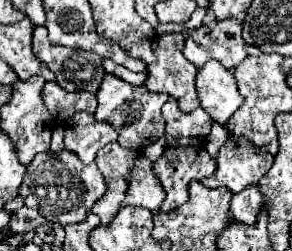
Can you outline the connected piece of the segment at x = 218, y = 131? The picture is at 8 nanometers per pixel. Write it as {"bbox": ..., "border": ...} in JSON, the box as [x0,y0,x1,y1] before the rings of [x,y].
{"bbox":[205,124,229,158],"border":[[[213,124],[211,134],[209,134],[209,138],[207,138],[207,146],[205,146],[207,152],[215,158],[217,152],[219,152],[219,148],[221,148],[221,144],[223,144],[227,138],[229,138],[227,128],[225,128],[223,124]]]}

